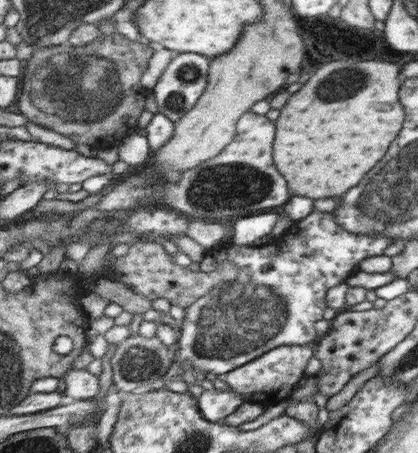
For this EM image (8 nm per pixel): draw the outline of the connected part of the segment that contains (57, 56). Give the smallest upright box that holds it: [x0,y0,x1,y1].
[17,34,156,148]

